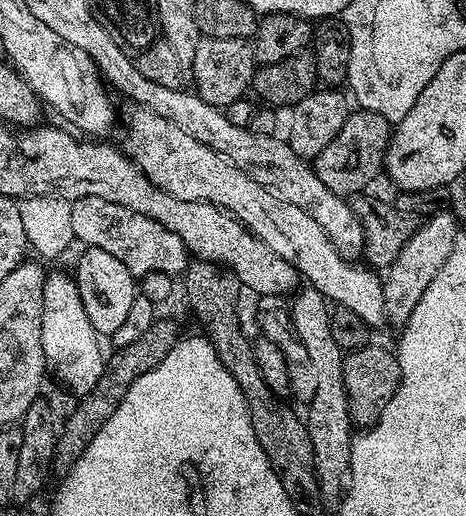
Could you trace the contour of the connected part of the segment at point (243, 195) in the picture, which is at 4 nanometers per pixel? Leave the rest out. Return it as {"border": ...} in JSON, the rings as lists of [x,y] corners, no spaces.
{"border":[[[135,106],[130,110],[132,112],[127,116],[127,133],[123,136],[121,151],[143,171],[145,178],[149,178],[153,186],[185,202],[209,202],[213,206],[222,208],[224,212],[241,221],[253,235],[261,238],[261,242],[265,242],[265,246],[269,246],[273,254],[281,254],[281,258],[292,264],[298,270],[300,277],[310,287],[316,288],[320,294],[326,296],[332,305],[353,310],[353,314],[357,314],[357,318],[361,318],[361,322],[365,322],[368,329],[375,330],[387,324],[382,279],[370,267],[345,259],[335,249],[325,230],[321,230],[321,226],[317,226],[317,222],[313,222],[313,218],[309,218],[305,210],[293,206],[293,202],[285,202],[285,198],[270,192],[268,188],[249,178],[249,174],[245,174],[241,166],[229,162],[225,154],[217,154],[217,150],[205,146],[205,142],[197,142],[197,138],[185,134],[181,126],[173,126],[169,118],[161,118],[161,114],[153,114],[153,110],[148,108]]]}

